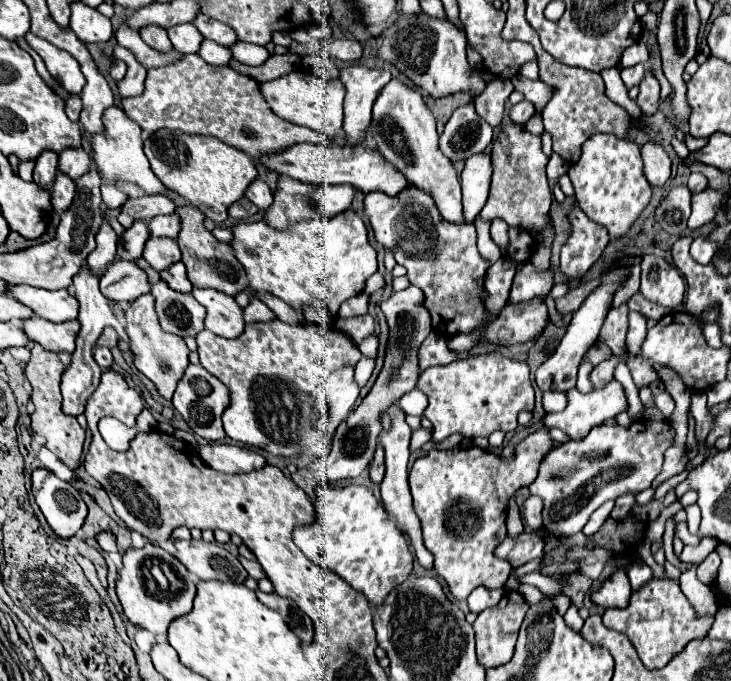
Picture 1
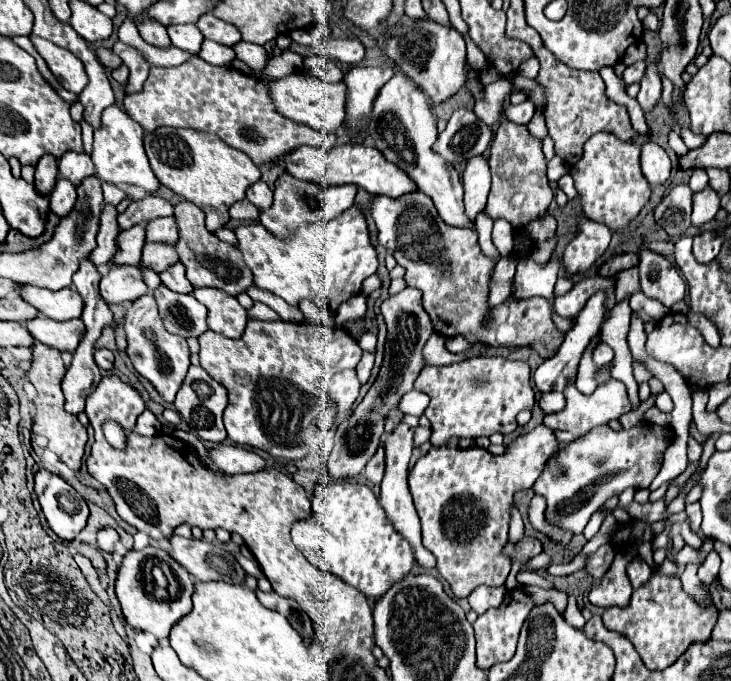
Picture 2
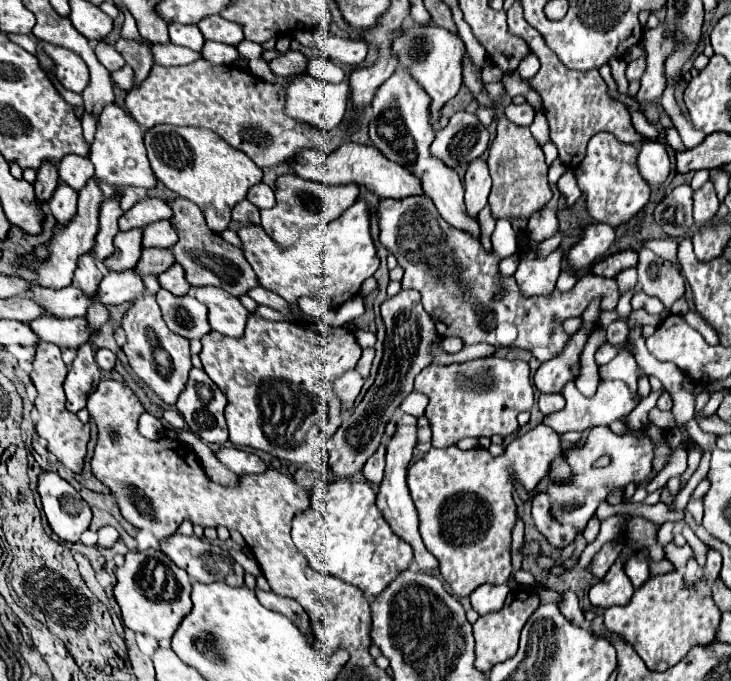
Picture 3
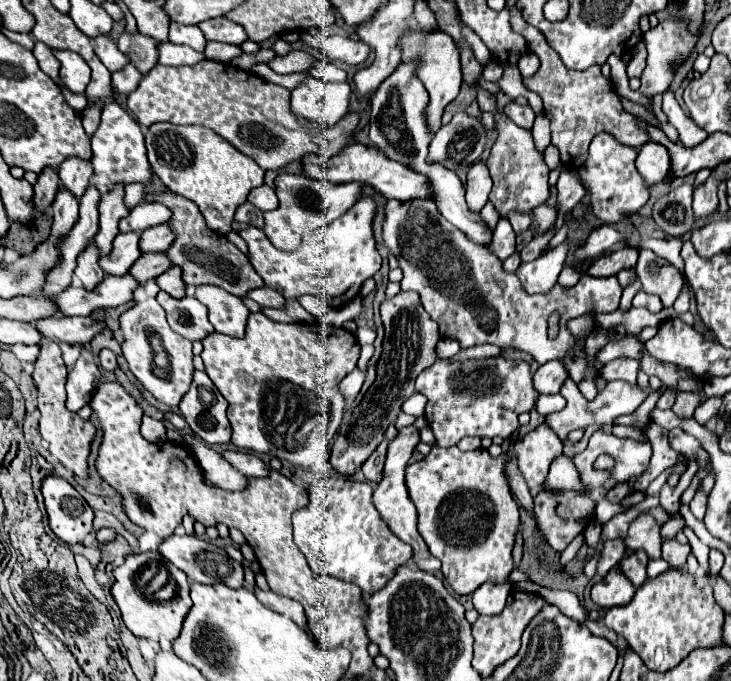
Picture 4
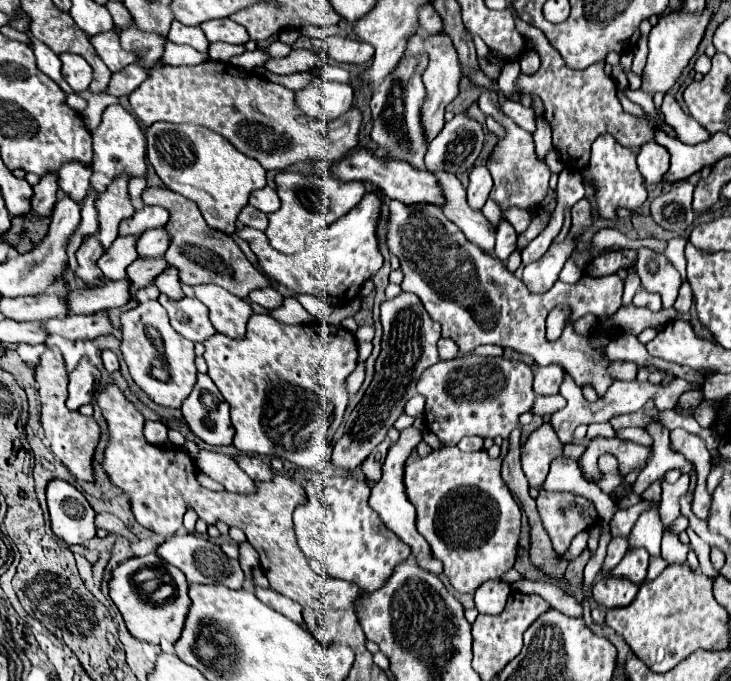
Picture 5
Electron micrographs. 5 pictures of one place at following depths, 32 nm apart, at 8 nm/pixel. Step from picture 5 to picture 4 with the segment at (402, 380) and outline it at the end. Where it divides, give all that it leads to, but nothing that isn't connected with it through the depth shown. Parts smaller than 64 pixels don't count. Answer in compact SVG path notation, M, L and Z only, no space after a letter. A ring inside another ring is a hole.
M398 292L394 298L380 304L380 314L384 322L384 352L378 362L378 374L374 384L368 388L364 400L354 408L352 418L340 426L334 438L334 448L330 462L342 476L352 476L368 456L382 442L386 428L396 420L402 402L414 394L416 376L436 362L436 342L440 338L436 322L424 312L420 296L416 292Z

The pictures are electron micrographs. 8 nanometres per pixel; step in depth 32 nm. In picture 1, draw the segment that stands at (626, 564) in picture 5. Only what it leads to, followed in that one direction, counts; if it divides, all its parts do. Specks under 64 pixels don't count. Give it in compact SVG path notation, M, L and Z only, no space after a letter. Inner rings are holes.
M642 560L638 562L632 562L628 566L628 578L630 578L630 584L632 584L632 590L638 590L640 586L644 586L646 582L652 580L652 570L648 568L648 564L644 564Z

